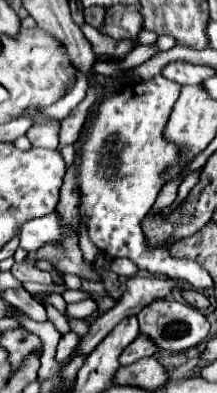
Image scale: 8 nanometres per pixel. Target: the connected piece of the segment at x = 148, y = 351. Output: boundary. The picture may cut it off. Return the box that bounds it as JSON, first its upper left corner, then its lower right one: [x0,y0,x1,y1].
[120,334,158,366]

